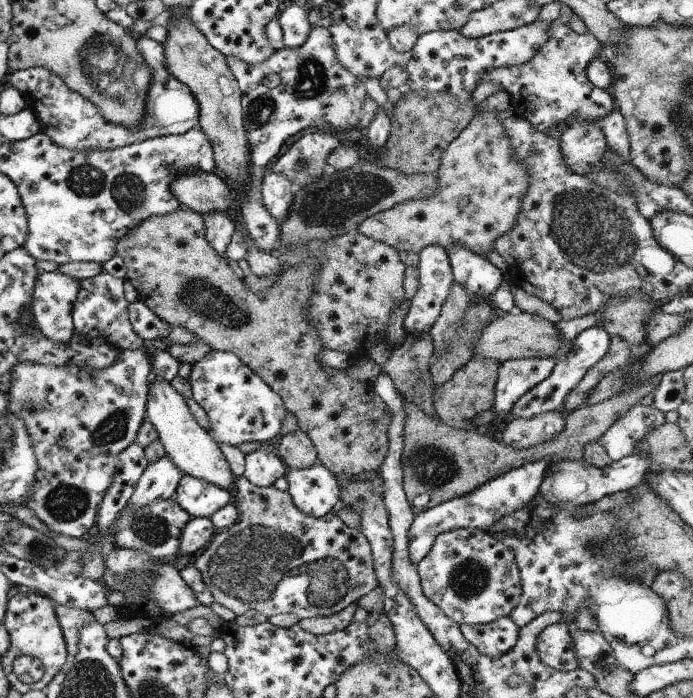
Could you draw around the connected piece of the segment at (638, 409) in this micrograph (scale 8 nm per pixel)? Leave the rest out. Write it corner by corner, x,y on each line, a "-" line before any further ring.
638,402
601,436
600,443
613,462
616,462
632,455
635,444
650,429
664,422
665,413
652,405
644,406

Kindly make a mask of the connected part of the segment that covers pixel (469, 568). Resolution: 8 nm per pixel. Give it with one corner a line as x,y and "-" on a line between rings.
474,527
437,534
417,571
424,596
459,625
488,624
509,616
523,591
514,553
490,532

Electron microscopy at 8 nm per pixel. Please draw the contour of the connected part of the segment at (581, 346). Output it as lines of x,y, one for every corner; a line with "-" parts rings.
590,327
583,330
572,342
573,349
563,361
558,361
550,376
540,384
531,388
520,400
513,404
511,413
517,419
529,419
540,413
560,410
564,397
584,378
585,372
590,370
608,352
610,335
602,327

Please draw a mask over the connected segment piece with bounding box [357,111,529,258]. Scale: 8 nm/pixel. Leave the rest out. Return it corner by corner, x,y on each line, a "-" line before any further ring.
496,111
472,118
441,154
439,169
436,171
439,191
426,199
406,201
369,216
358,225
358,232
372,240
389,244
398,252
412,250
418,253
422,247
432,243
438,243
444,248
458,243
487,258
487,252
494,250
494,240
499,239
500,235
508,234
517,223
521,200
529,187
527,168
521,164
520,156
515,154
505,134
505,127
497,118

